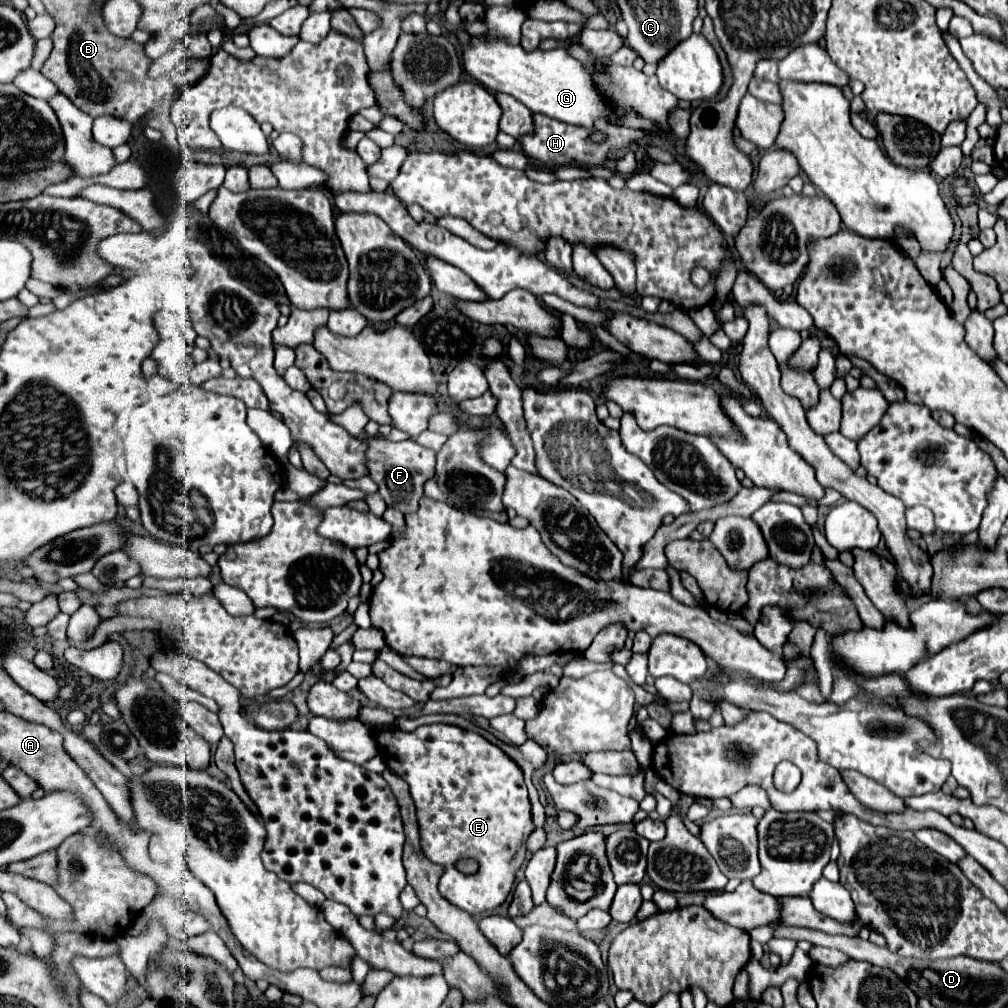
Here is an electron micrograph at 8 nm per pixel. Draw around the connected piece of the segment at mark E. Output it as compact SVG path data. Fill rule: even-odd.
M391 725L373 729L373 737L387 769L399 773L399 777L403 777L409 785L411 797L417 807L421 849L427 859L443 867L439 893L449 903L471 915L493 913L507 901L517 879L517 871L527 861L527 837L535 829L535 825L531 823L531 803L519 765L503 749L499 749L479 733L455 725L421 725L411 733ZM461 859L475 859L479 863L477 873L461 873L455 867Z

